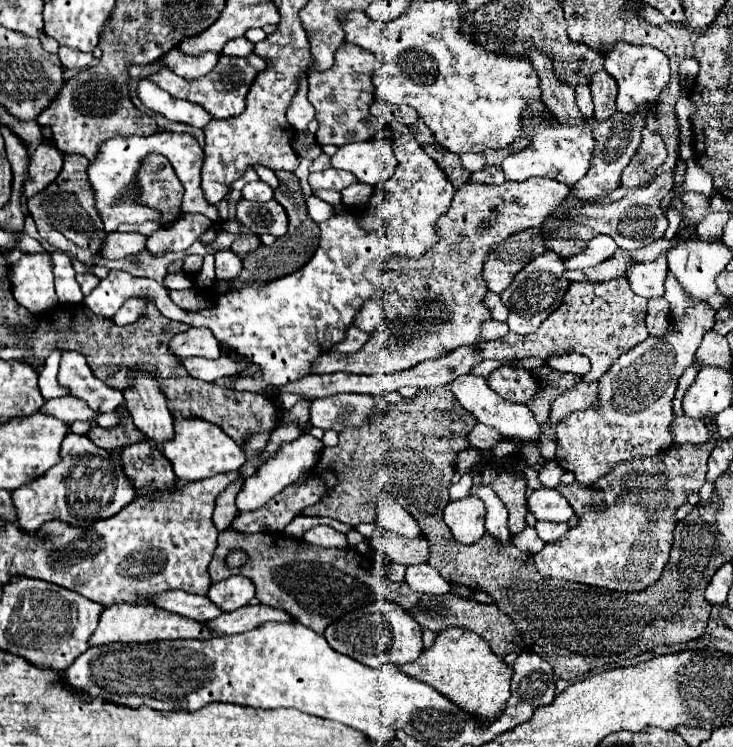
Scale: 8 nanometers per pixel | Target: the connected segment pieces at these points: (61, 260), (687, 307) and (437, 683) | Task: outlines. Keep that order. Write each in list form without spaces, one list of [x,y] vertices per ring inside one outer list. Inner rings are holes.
[[[51,253],[53,273],[55,273],[55,291],[61,303],[81,303],[83,293],[75,283],[75,271],[71,257],[67,253]]]
[[[669,273],[667,283],[665,283],[665,299],[669,301],[669,317],[673,319],[673,331],[665,335],[665,339],[657,337],[647,337],[643,343],[621,355],[611,369],[597,381],[599,385],[599,401],[585,409],[585,411],[575,411],[569,417],[565,417],[557,429],[557,465],[563,467],[565,471],[571,471],[577,481],[581,481],[587,487],[595,487],[595,481],[609,471],[621,461],[637,459],[637,457],[651,457],[661,451],[667,451],[673,445],[673,433],[671,433],[671,423],[675,419],[673,413],[673,395],[677,389],[677,381],[683,375],[683,371],[693,365],[695,361],[695,351],[703,339],[703,335],[713,329],[715,325],[715,311],[709,303],[697,303],[691,297],[681,291],[679,281]]]
[[[449,627],[439,631],[435,643],[425,647],[421,657],[409,665],[399,667],[405,675],[411,675],[423,683],[435,687],[441,695],[451,699],[455,705],[465,707],[467,713],[475,715],[479,721],[487,723],[497,719],[505,701],[509,699],[509,681],[511,681],[511,667],[503,663],[499,655],[493,655],[489,645],[473,631],[463,627]]]

